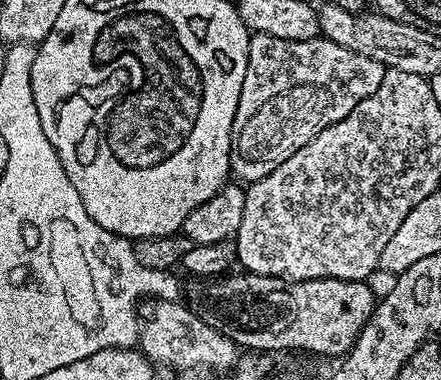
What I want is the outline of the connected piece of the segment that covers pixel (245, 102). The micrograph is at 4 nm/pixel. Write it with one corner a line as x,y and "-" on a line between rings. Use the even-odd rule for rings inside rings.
250,34
249,52
247,53
247,73
243,77
243,89
239,93
239,105
235,109
235,121
231,129
233,150
229,153
229,170
238,175
242,184
248,185
267,177
291,153
299,153
311,137
323,133
327,125
335,125
335,121
343,121
359,101
371,97
375,89
383,82
386,67
371,61
371,57
359,57
359,53
351,53
343,49
343,45
335,45
324,37
307,41
287,41
270,35

